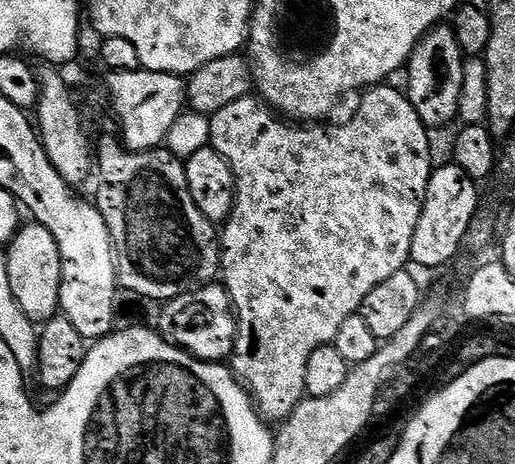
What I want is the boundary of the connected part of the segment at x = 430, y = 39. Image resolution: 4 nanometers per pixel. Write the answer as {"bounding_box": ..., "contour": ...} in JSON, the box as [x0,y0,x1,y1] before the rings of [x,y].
{"bounding_box":[405,24,461,128],"contour":[[[447,24],[428,30],[415,46],[413,61],[409,66],[409,70],[412,70],[411,79],[405,85],[405,93],[428,128],[453,121],[459,110],[459,60],[461,53],[455,32]]]}

